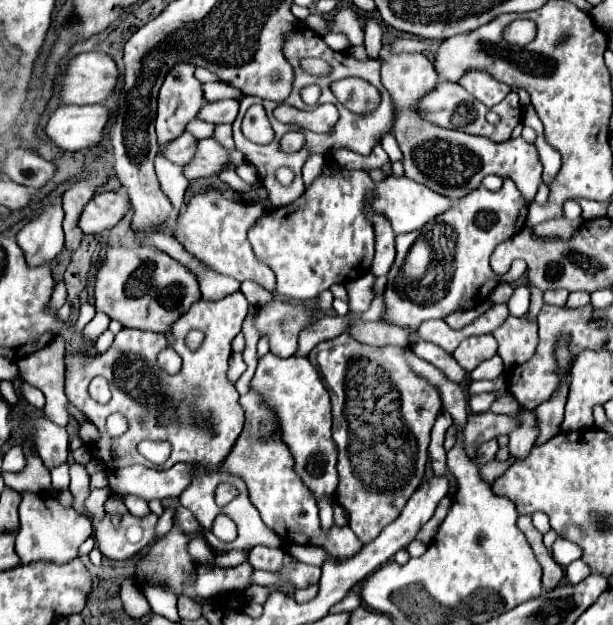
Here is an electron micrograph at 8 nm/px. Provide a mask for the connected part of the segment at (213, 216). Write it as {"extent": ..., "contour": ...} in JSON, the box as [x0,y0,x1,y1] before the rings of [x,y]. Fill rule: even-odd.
{"extent":[173,190,275,292],"contour":[[[209,190],[205,194],[195,194],[185,210],[177,216],[173,226],[173,236],[203,264],[217,270],[219,274],[231,276],[239,282],[251,280],[259,286],[263,286],[269,292],[275,292],[275,274],[269,270],[269,266],[263,266],[247,240],[249,228],[263,216],[263,212],[269,212],[273,206],[271,202],[255,202],[255,204],[241,204],[237,200],[223,198],[217,190]]]}

